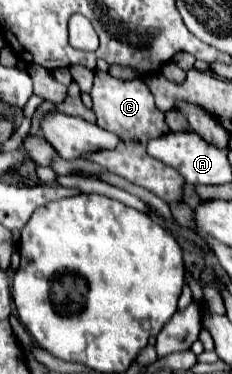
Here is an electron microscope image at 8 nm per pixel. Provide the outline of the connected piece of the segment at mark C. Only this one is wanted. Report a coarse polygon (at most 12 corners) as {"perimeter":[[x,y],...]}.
{"perimeter":[[98,69],[96,123],[118,133],[112,151],[86,155],[112,173],[180,201],[184,179],[152,159],[168,131],[144,79]]}

